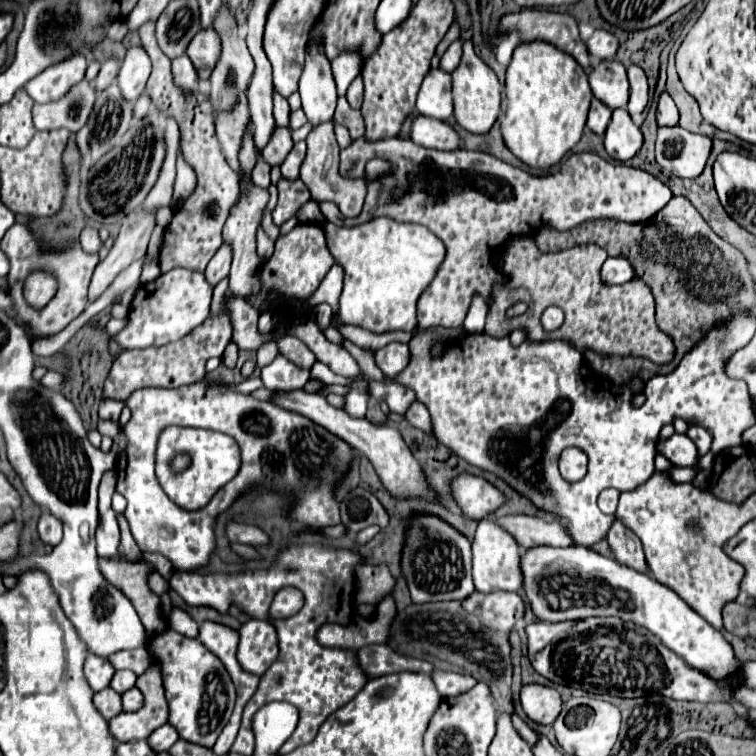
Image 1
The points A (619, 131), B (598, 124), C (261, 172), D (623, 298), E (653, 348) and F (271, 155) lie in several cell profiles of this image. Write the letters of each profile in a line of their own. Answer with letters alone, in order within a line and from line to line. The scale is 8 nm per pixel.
A
B
C
D E
F

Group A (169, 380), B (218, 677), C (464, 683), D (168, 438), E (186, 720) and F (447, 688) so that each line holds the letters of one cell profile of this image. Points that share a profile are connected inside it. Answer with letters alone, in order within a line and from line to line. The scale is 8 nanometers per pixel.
A
B E
C F
D

